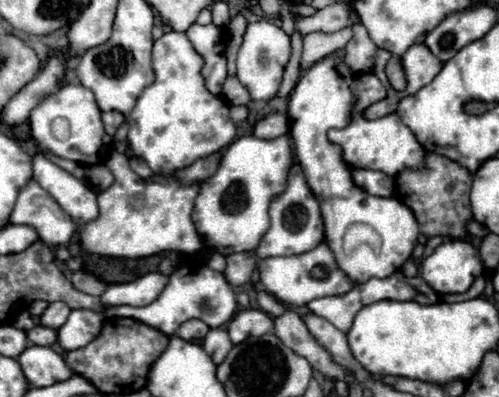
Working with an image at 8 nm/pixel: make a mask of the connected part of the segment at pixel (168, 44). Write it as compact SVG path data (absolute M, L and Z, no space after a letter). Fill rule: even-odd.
M168 32L154 42L152 68L156 72L156 80L148 88L144 88L144 92L140 94L140 100L136 100L136 106L126 116L128 144L134 156L144 158L148 162L154 174L170 176L176 170L190 166L194 160L226 148L236 136L236 124L228 116L226 102L220 96L208 92L204 86L204 78L200 72L202 66L204 66L204 58L192 48L192 42L184 32Z

